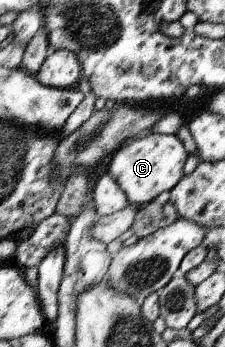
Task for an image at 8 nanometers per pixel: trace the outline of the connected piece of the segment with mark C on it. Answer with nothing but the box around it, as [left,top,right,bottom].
[107,134,188,206]

